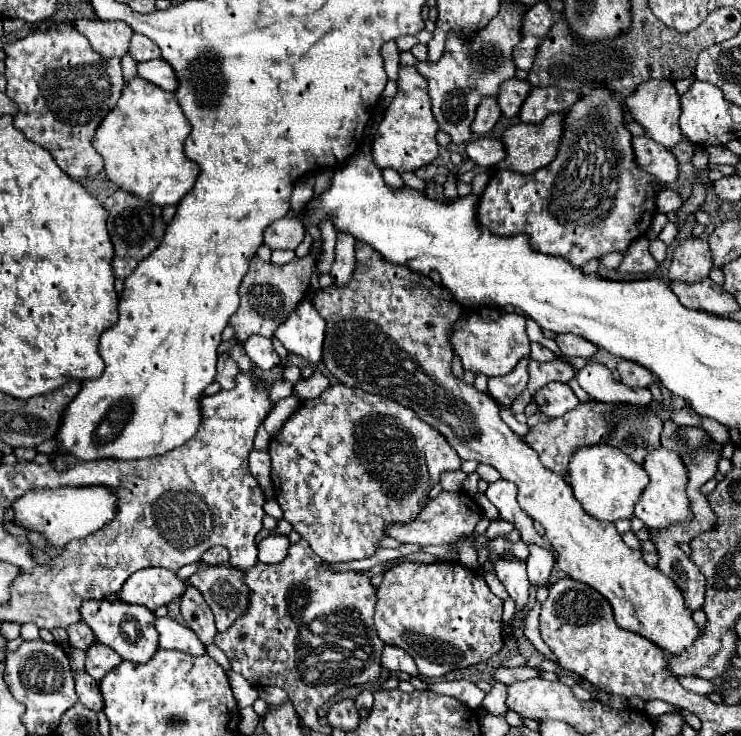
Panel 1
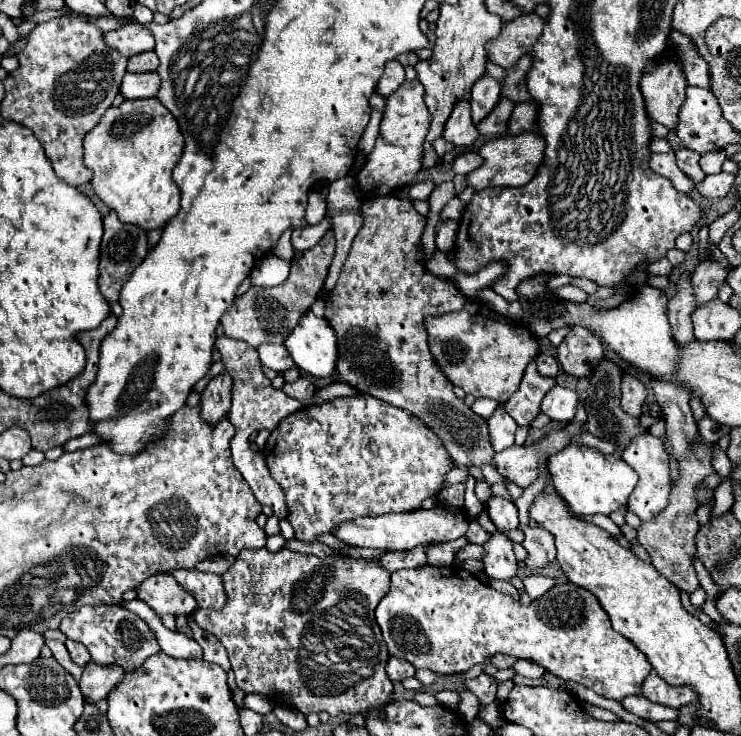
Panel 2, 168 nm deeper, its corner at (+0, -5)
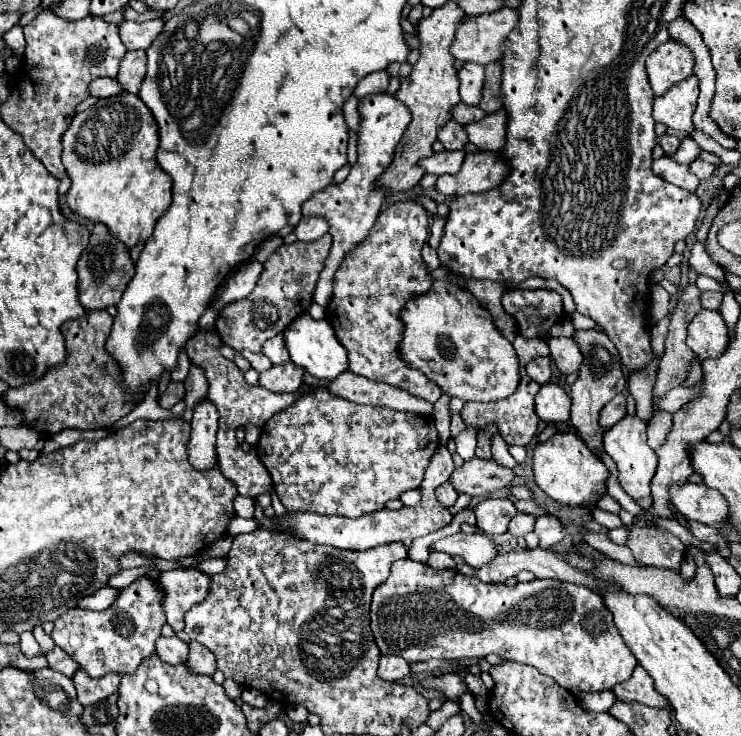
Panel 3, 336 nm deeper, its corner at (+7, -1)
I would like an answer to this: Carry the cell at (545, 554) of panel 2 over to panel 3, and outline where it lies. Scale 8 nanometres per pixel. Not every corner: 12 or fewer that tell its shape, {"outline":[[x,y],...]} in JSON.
{"outline":[[553,515],[537,517],[533,531],[539,547],[549,549],[565,537]]}

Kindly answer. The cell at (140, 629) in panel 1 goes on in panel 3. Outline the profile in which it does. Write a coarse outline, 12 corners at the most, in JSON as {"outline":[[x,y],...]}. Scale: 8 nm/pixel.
{"outline":[[153,579],[105,611],[69,609],[51,633],[91,677],[133,673],[165,615]]}

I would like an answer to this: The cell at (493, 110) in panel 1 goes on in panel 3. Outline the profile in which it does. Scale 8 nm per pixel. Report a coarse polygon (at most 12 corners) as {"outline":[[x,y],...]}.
{"outline":[[465,63],[459,69],[459,95],[465,105],[481,101],[485,67]]}

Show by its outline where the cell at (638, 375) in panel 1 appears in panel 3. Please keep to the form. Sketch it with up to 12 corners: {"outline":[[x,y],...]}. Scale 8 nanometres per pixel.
{"outline":[[615,395],[601,411],[601,425],[613,427],[627,413],[627,397]]}

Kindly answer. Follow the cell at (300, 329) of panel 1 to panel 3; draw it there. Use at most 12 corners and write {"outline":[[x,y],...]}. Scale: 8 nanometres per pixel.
{"outline":[[299,315],[285,329],[291,361],[331,381],[347,369],[333,327]]}

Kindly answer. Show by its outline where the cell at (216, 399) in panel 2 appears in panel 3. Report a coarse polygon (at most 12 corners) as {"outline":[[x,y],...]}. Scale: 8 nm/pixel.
{"outline":[[201,399],[193,409],[189,461],[199,471],[217,463],[219,413]]}

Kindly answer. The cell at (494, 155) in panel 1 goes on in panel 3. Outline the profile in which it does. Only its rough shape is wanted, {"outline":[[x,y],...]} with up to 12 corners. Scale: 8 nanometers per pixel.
{"outline":[[441,151],[421,159],[427,173],[457,173],[465,151]]}

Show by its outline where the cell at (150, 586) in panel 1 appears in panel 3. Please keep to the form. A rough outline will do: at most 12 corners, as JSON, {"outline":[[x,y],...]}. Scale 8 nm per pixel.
{"outline":[[199,569],[163,571],[157,585],[175,633],[183,615],[209,591]]}

